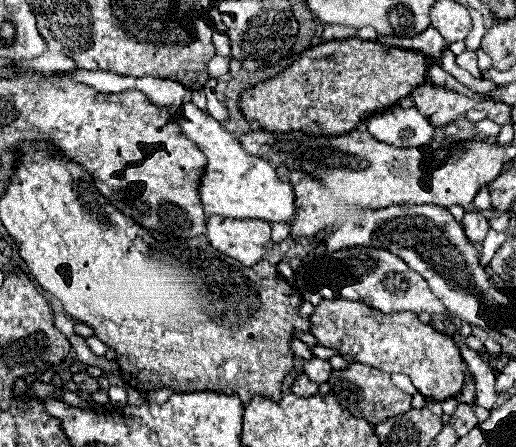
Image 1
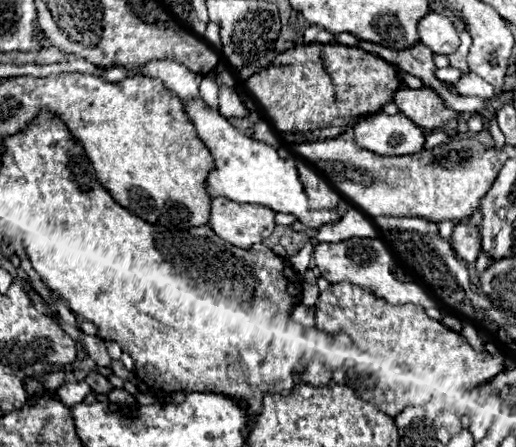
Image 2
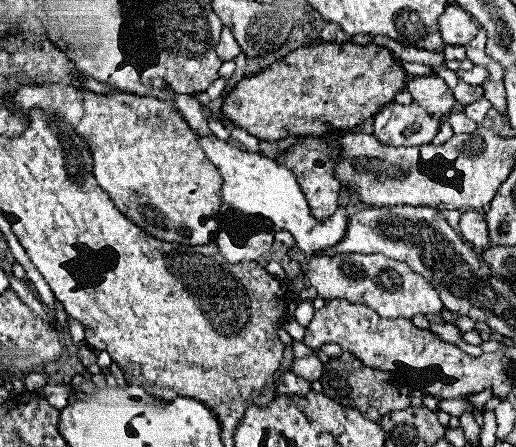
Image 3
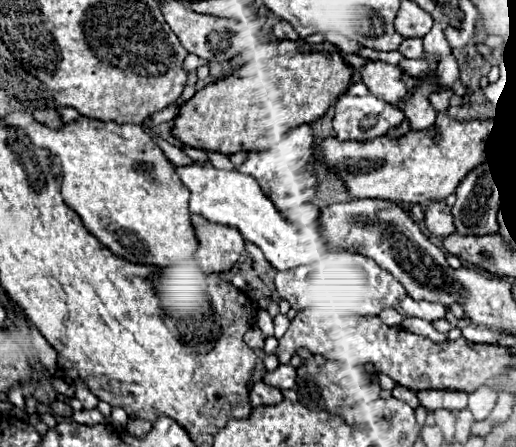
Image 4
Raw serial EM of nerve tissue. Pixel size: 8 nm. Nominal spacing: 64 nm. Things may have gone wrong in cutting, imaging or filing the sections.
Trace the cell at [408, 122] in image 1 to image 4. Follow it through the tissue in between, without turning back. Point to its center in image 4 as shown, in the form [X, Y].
[355, 118]

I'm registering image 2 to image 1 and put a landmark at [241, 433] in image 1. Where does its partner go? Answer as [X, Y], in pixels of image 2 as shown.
[257, 428]

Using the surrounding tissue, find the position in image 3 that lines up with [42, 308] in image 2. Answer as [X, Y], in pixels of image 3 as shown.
[35, 307]

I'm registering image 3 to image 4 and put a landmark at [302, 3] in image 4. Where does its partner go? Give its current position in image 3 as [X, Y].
[351, 6]

